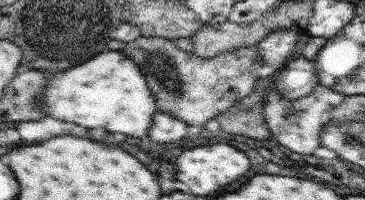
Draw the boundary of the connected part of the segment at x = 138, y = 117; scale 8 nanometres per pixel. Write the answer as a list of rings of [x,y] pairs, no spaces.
[[[121,50],[99,54],[81,66],[65,70],[61,76],[53,76],[48,82],[44,92],[45,96],[42,98],[43,110],[49,116],[65,120],[65,122],[77,122],[79,126],[85,126],[85,128],[103,126],[109,132],[123,132],[123,134],[133,136],[133,138],[148,136],[147,132],[151,128],[158,106],[154,101],[151,89],[148,87],[145,75],[139,66]]]

